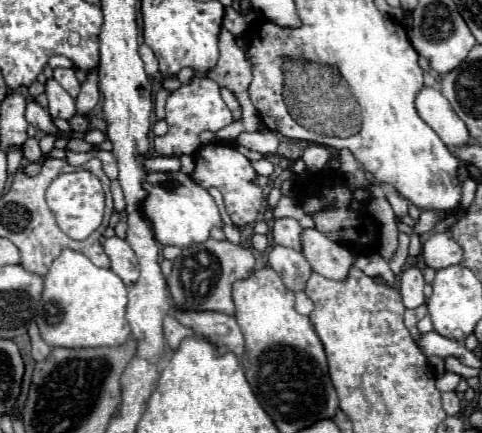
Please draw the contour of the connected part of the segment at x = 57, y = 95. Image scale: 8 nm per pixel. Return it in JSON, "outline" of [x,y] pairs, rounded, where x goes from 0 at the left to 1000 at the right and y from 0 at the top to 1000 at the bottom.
{"outline":[[[102,182],[98,187],[93,219],[102,229],[102,261],[110,270],[127,270],[127,275],[139,275],[143,279],[160,261],[156,229],[114,182]]]}

